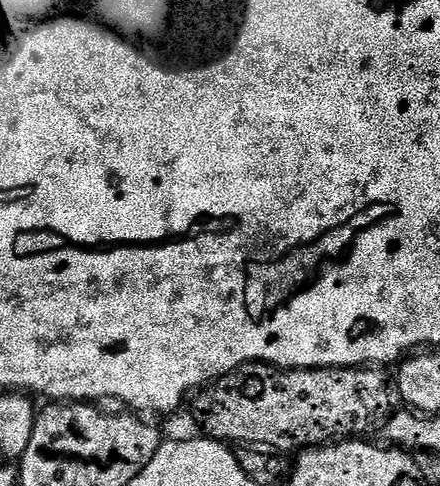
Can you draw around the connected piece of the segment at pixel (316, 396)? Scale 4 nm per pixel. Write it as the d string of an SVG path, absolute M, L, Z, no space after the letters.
M248 361L246 365L237 367L234 372L226 373L223 377L218 378L214 383L200 388L194 394L191 409L195 412L195 421L200 425L202 432L206 436L224 443L239 441L243 445L266 445L275 451L284 451L283 449L302 450L304 447L314 447L324 443L334 442L336 439L351 439L356 435L363 435L367 428L378 419L382 413L390 414L391 397L393 401L393 385L386 377L384 370L379 367L340 367L338 369L290 369L280 368L273 365L266 365L264 361Z

